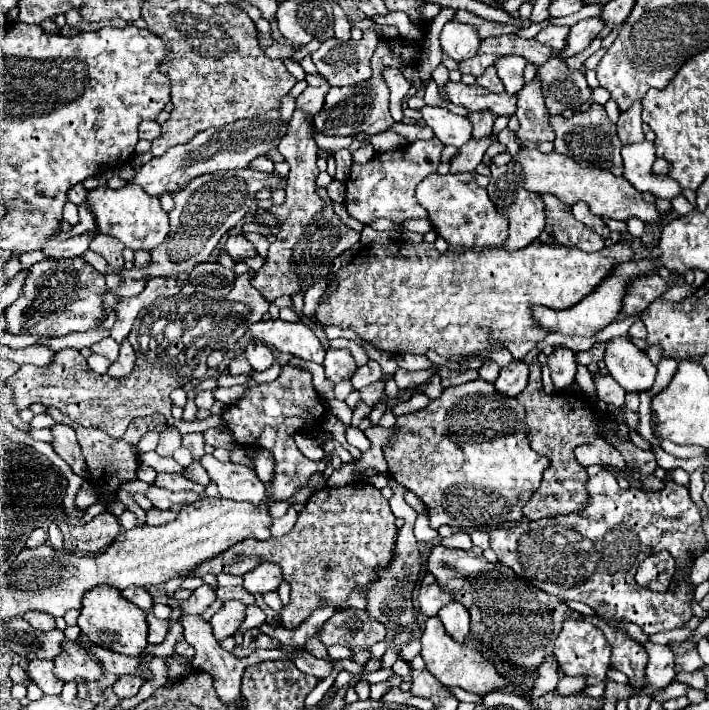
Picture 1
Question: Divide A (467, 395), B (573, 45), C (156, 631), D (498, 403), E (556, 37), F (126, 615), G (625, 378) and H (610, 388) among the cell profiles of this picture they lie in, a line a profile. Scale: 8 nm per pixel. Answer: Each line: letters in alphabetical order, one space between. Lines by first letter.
A D
B
C
E
F
G
H

